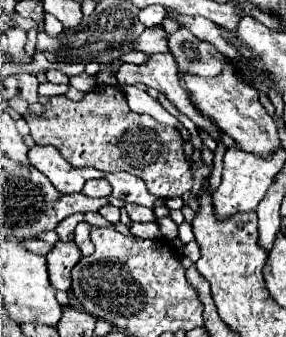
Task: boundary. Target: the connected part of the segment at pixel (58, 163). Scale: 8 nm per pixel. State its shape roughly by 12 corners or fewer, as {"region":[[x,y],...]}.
{"region":[[33,145],[29,163],[61,193],[77,193],[89,179],[91,167],[65,163],[53,147]]}

